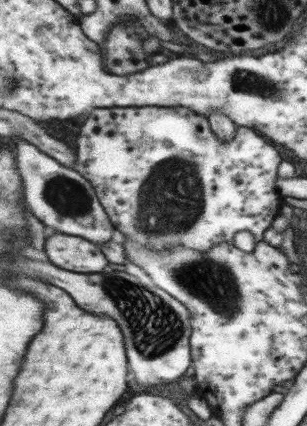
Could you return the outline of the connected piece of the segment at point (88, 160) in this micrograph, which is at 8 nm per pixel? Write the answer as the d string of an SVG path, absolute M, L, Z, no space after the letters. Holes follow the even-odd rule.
M96 108L86 118L80 136L76 138L76 152L74 170L83 177L88 177L112 225L122 234L126 234L131 241L152 250L186 247L206 252L220 243L233 244L232 238L236 238L242 230L251 232L255 241L261 243L266 228L270 228L282 202L276 184L276 170L282 162L280 152L249 127L238 127L235 135L228 142L224 142L212 132L209 120L191 108ZM114 146L126 148L126 154L120 156L120 150L114 150L114 154L118 156L118 160L126 158L124 162L128 164L122 164L120 160L118 168L114 168L114 164L108 162L110 154L92 154L94 150L108 150ZM110 168L114 168L118 176L110 176Z

